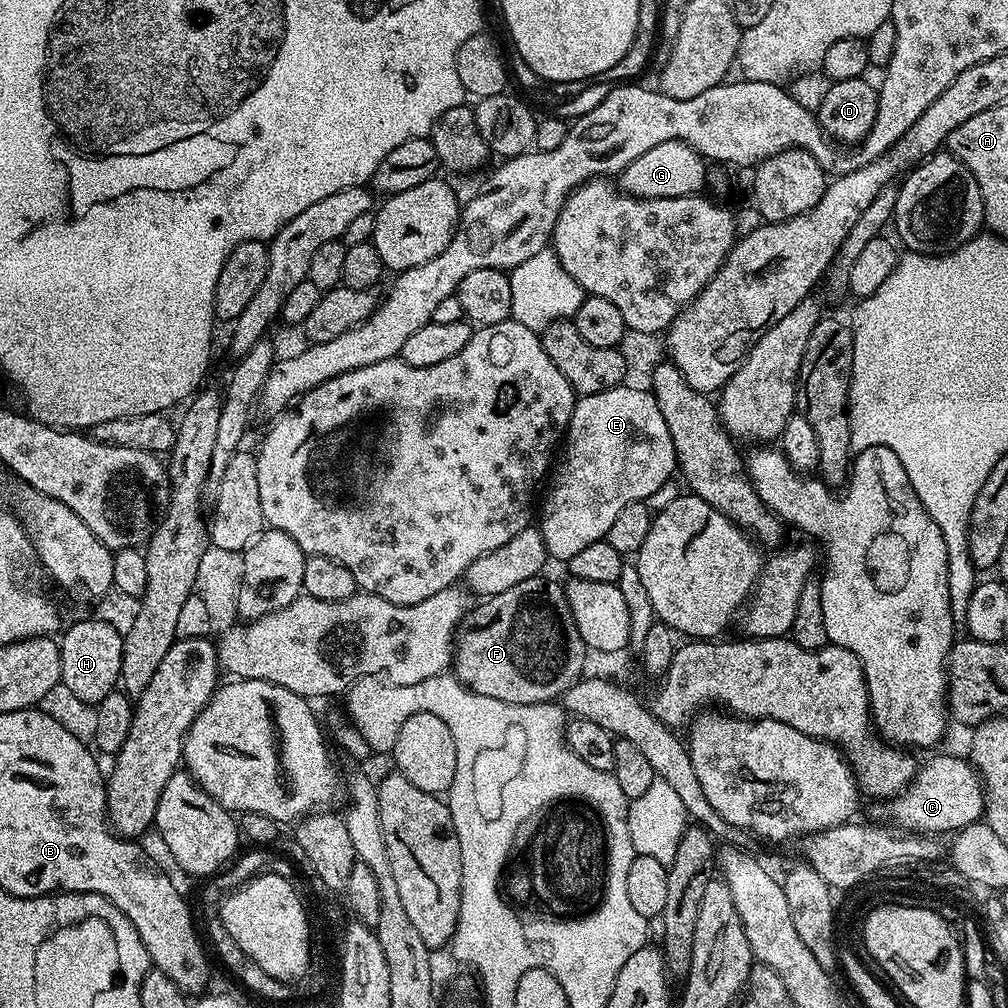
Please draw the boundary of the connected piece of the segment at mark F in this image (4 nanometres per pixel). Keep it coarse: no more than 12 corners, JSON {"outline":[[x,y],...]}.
{"outline":[[536,575],[464,617],[472,692],[547,704],[585,675],[564,584]]}

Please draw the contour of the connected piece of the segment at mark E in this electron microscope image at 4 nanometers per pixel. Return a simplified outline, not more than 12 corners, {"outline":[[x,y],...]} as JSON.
{"outline":[[651,391],[576,401],[538,520],[566,562],[677,475]]}

